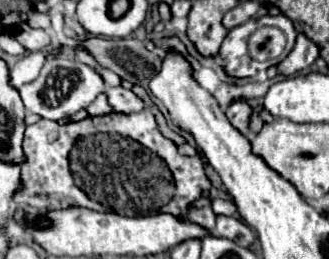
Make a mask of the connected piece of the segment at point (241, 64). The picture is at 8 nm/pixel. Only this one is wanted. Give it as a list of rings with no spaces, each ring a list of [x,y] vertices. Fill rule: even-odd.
[[[263,16],[263,18],[253,18],[247,20],[241,26],[235,26],[233,30],[229,30],[227,38],[221,44],[219,50],[219,58],[225,62],[225,70],[229,76],[237,76],[237,78],[245,78],[245,76],[255,76],[259,70],[253,70],[253,58],[249,58],[247,52],[247,40],[249,36],[261,28],[261,26],[277,26],[285,32],[287,42],[295,38],[295,28],[289,26],[287,20],[283,20],[283,16]]]

